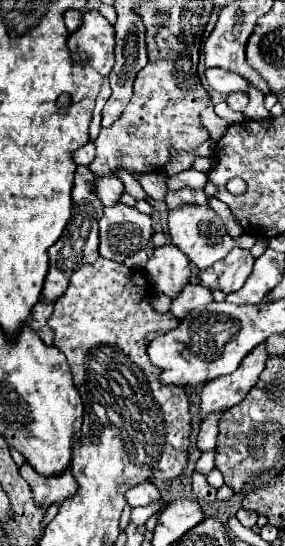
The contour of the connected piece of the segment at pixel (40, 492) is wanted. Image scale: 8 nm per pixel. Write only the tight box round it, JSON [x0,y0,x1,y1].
[19,464,77,506]

